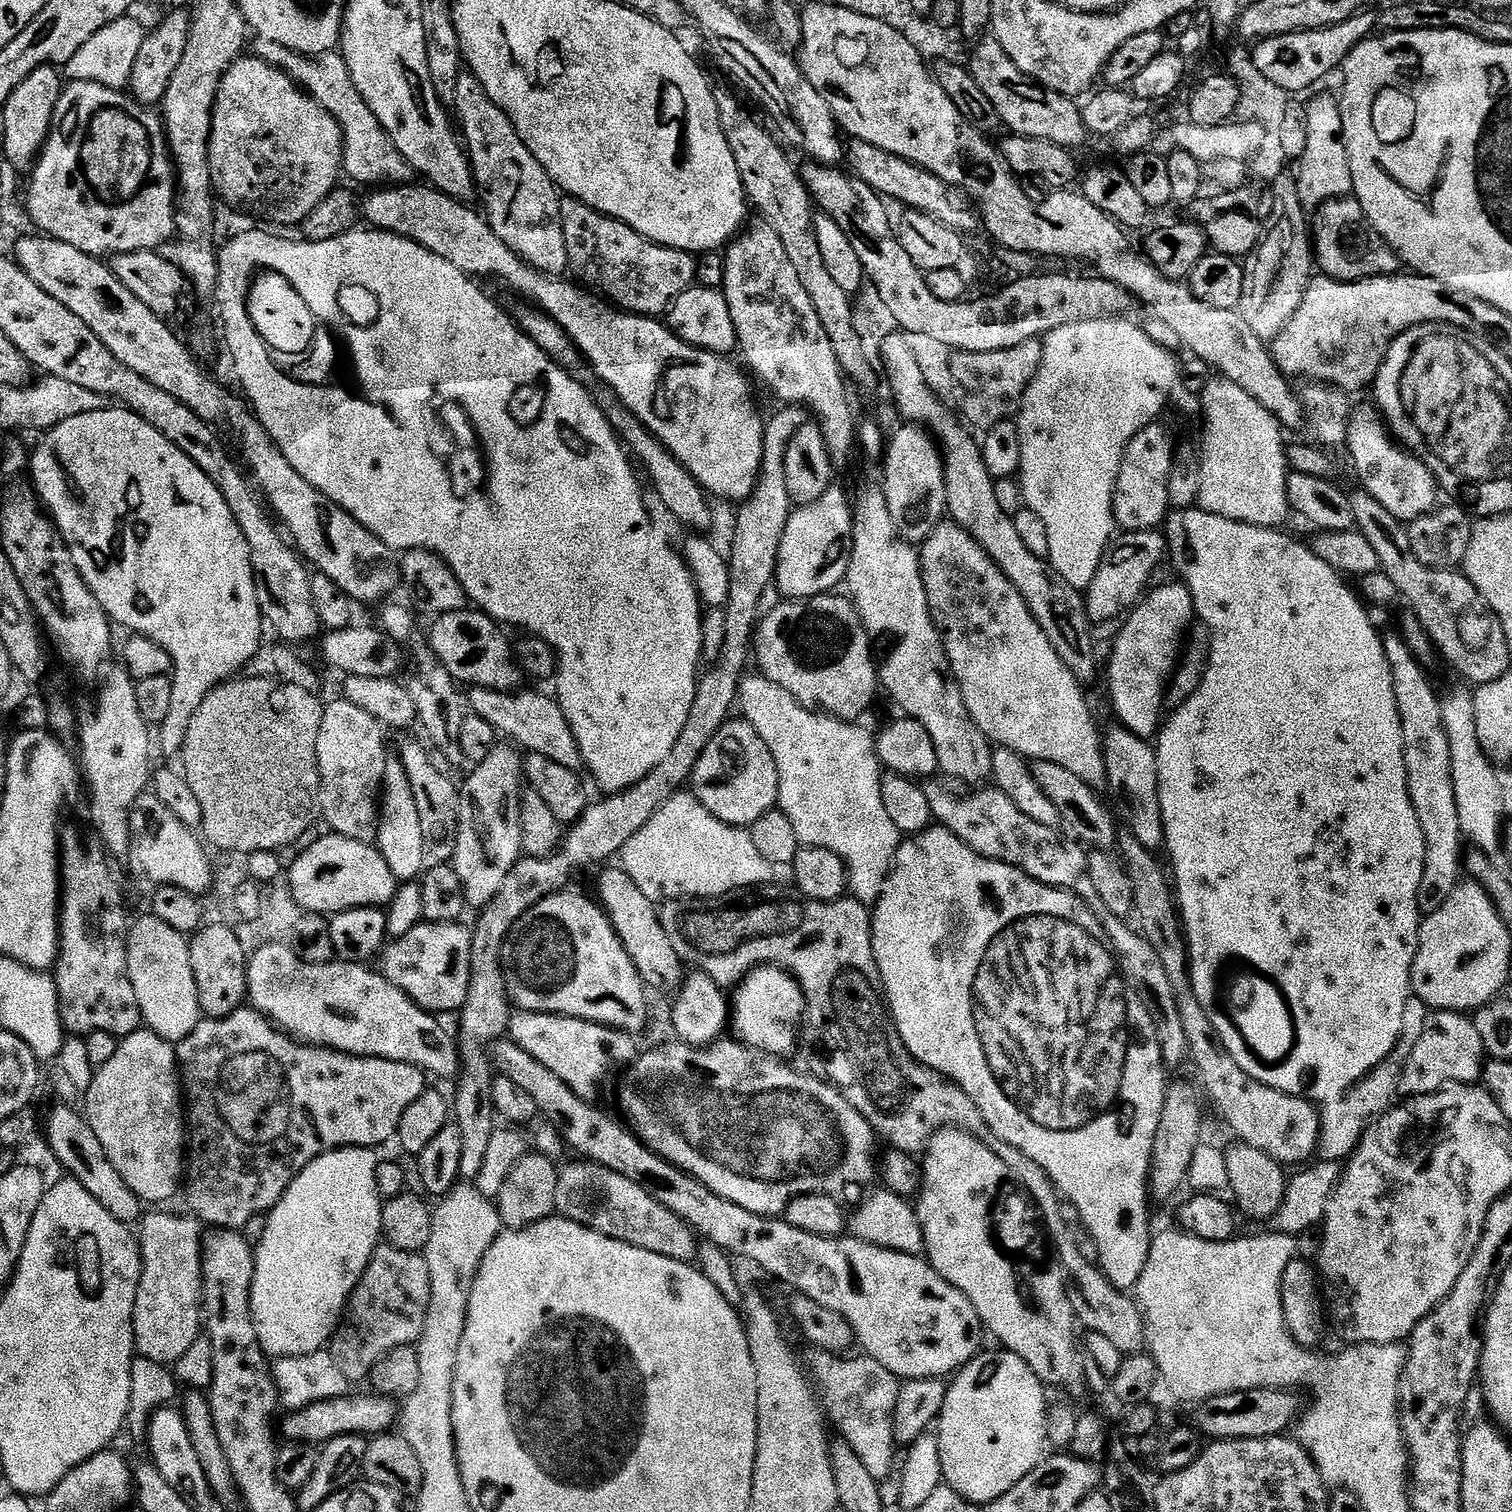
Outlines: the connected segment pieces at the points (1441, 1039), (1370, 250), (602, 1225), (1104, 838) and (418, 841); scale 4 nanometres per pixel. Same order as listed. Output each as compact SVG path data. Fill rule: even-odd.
M1439 1010L1431 1013L1428 1021L1423 1021L1423 1035L1410 1054L1409 1061L1404 1066L1401 1075L1400 1091L1405 1097L1431 1096L1432 1093L1453 1084L1475 1085L1483 1077L1486 1067L1486 1051L1481 1035L1478 1034L1475 1023L1467 1015L1459 1012L1442 1012Z
M1342 198L1342 226L1340 226L1340 199L1321 205L1310 226L1322 226L1310 228L1310 231L1311 234L1324 234L1324 238L1318 238L1317 244L1322 246L1328 244L1328 254L1314 252L1314 260L1319 271L1331 279L1355 282L1375 276L1394 276L1401 271L1402 265L1396 257L1395 250L1377 234L1355 198Z
M576 1162L559 1169L558 1190L556 1191L556 1212L565 1220L573 1220L590 1230L611 1240L626 1242L630 1246L638 1246L642 1250L650 1250L650 1254L662 1254L666 1258L674 1258L685 1262L695 1261L698 1237L680 1217L675 1216L666 1206L662 1206L638 1182L630 1182L622 1174L591 1162Z
M1035 761L1032 764L1032 773L1034 782L1038 782L1038 786L1042 786L1046 798L1050 798L1050 802L1054 802L1054 806L1058 806L1061 821L1066 828L1068 824L1067 831L1079 843L1092 850L1112 850L1117 847L1118 831L1116 832L1116 824L1112 821L1113 813L1110 808L1110 813L1108 813L1107 806L1100 801L1101 793L1097 789L1086 786L1086 782L1082 782L1082 778L1070 774L1070 770L1066 770L1066 766L1058 766L1058 762Z
M396 758L389 759L386 766L380 798L380 822L375 843L378 845L380 853L386 858L397 881L412 882L425 875L426 845L422 818L418 816L418 802L414 800L414 786L410 784L410 778L404 765Z

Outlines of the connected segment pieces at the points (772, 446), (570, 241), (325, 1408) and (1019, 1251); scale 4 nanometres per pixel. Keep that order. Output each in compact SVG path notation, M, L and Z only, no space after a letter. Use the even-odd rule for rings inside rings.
M787 405L781 408L784 409L778 411L772 418L770 416L765 423L763 462L760 467L760 476L752 495L741 505L742 510L738 516L736 530L732 538L732 556L730 554L731 588L729 590L728 603L724 607L726 628L725 638L719 645L720 665L717 668L710 669L709 672L707 669L699 677L694 706L690 706L690 718L686 720L686 726L682 730L674 750L670 750L666 762L659 764L645 780L640 780L633 788L629 788L627 792L600 798L604 800L598 801L597 804L595 801L587 811L581 814L580 819L576 821L571 831L565 835L555 854L550 856L525 855L519 860L510 870L510 874L506 874L506 882L502 886L502 890L498 890L496 897L482 909L479 913L480 921L474 924L472 933L472 965L470 966L470 974L472 975L470 978L470 994L466 998L464 1007L458 1016L461 1036L459 1036L459 1039L462 1041L462 1073L458 1078L460 1085L456 1088L456 1100L454 1096L454 1124L462 1134L460 1174L465 1181L475 1181L476 1175L482 1170L482 1162L486 1159L486 1149L490 1146L490 1138L498 1124L496 1110L492 1106L494 1065L489 1053L485 1049L483 1052L480 1047L483 1044L485 1046L491 1045L509 1031L510 1017L514 1012L513 1005L508 998L508 987L504 981L504 965L502 963L502 953L506 948L506 937L516 927L518 921L539 900L546 899L553 892L561 891L567 885L564 883L567 882L568 875L575 868L588 868L591 864L600 863L600 865L603 865L605 862L608 862L603 862L603 860L608 860L611 856L619 857L623 853L626 842L630 842L630 838L634 838L634 834L638 834L638 830L642 830L642 826L646 826L646 822L650 822L650 818L654 818L656 811L671 796L676 795L691 781L692 772L696 769L698 760L702 758L706 746L710 746L714 734L718 734L718 730L722 730L722 726L728 723L734 709L737 707L738 697L742 692L742 689L740 689L740 675L743 674L748 660L750 664L750 653L754 648L755 629L760 618L758 610L766 590L768 588L770 590L775 581L778 550L781 548L782 534L785 533L786 522L792 513L792 499L789 496L786 485L786 456L789 452L790 442L793 441L800 428L812 422L811 412L804 405Z
M580 200L560 201L562 234L566 238L568 272L583 287L599 294L609 304L634 316L660 318L688 288L697 283L696 260L691 252L667 248L642 234L594 211Z
M347 1394L343 1398L314 1403L302 1411L293 1411L285 1422L281 1423L280 1430L294 1444L322 1446L336 1437L358 1435L365 1438L387 1433L391 1424L398 1420L398 1404L395 1399L384 1395L354 1396Z
M1005 1169L997 1180L997 1191L993 1195L991 1203L991 1235L988 1244L992 1244L992 1252L1012 1268L1012 1260L1044 1260L1046 1266L1054 1266L1060 1258L1060 1251L1056 1249L1056 1243L1052 1240L1050 1230L1044 1225L1044 1215L1040 1207L1036 1205L1031 1194L1020 1184L1013 1172Z

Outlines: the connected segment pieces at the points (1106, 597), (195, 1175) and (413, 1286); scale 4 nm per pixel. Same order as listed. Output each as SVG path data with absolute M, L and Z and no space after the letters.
M1159 531L1130 532L1123 539L1105 555L1094 582L1086 590L1088 615L1093 621L1112 620L1131 613L1149 591L1152 568L1166 560L1168 542Z
M248 1006L240 1007L223 1020L201 1019L200 1025L192 1031L192 1044L196 1044L196 1060L200 1060L196 1076L208 1076L212 1084L208 1084L208 1092L200 1092L200 1088L196 1088L196 1096L200 1096L200 1100L196 1100L196 1104L186 1104L186 1128L190 1133L190 1147L186 1152L186 1192L188 1188L191 1215L205 1225L212 1224L208 1226L216 1230L244 1230L255 1216L263 1217L271 1212L284 1191L292 1185L296 1175L326 1152L335 1152L338 1148L379 1149L379 1144L386 1143L391 1136L393 1139L399 1133L402 1114L406 1114L410 1105L426 1090L426 1073L423 1068L373 1056L353 1056L346 1052L335 1052L332 1048L305 1044L285 1034L268 1017Z
M384 1242L377 1247L368 1268L357 1282L356 1289L348 1299L348 1307L344 1309L344 1318L330 1341L330 1353L350 1382L367 1381L372 1371L387 1355L399 1347L415 1345L424 1332L424 1323L430 1306L430 1266L424 1261L420 1252L407 1252L393 1248Z

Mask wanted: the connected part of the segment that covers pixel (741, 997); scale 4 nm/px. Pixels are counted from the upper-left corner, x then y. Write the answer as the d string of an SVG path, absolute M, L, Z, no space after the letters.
M775 966L753 968L739 981L736 1000L730 1004L730 1024L739 1043L747 1044L758 1052L767 1052L777 1058L787 1057L787 1052L796 1048L796 1027L805 1019L808 1002L800 983L791 972Z

